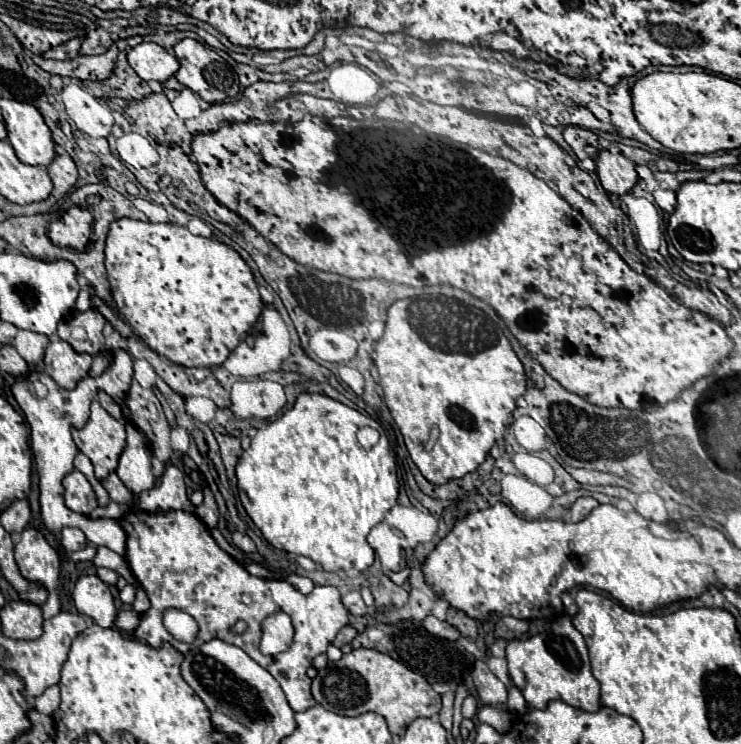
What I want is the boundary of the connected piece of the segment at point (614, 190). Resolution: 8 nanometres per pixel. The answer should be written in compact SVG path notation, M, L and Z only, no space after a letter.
M602 150L596 158L596 174L600 178L600 184L610 194L626 194L634 188L638 182L638 174L634 170L634 164L622 156L620 152Z

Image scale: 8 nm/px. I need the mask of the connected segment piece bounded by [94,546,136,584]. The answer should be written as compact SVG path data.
M100 546L100 548L98 548L98 554L94 556L94 564L96 564L96 562L102 562L106 568L118 572L126 582L136 584L136 578L134 578L134 574L132 574L132 570L126 566L126 560L124 560L120 554L116 554L116 552L112 552L112 550Z

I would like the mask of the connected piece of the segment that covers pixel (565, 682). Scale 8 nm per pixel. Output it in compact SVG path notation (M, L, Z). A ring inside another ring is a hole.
M562 614L558 620L554 620L550 630L530 636L524 642L510 640L506 648L506 660L512 682L520 688L522 696L530 706L546 708L550 700L562 700L568 706L586 712L598 712L602 708L598 682L590 672L588 648L568 614Z

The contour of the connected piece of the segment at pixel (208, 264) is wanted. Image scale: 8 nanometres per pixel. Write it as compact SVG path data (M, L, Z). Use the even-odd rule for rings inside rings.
M132 218L114 220L110 224L110 232L106 238L106 272L108 272L110 292L116 302L116 308L120 312L120 316L124 316L126 322L134 328L136 336L140 340L144 340L148 344L148 348L152 348L156 354L166 356L170 362L176 362L182 366L220 366L228 358L228 354L234 350L234 346L238 346L238 342L244 340L244 336L254 326L254 322L258 320L258 316L262 314L262 308L264 308L264 302L260 298L254 276L234 248L230 248L218 240L212 240L212 238L194 236L188 232L188 228L178 226L178 224L154 224L154 222L140 222L140 220L132 220Z

